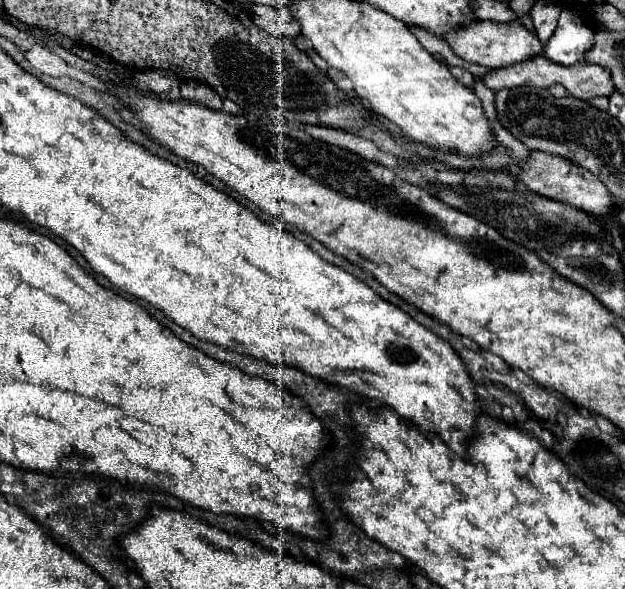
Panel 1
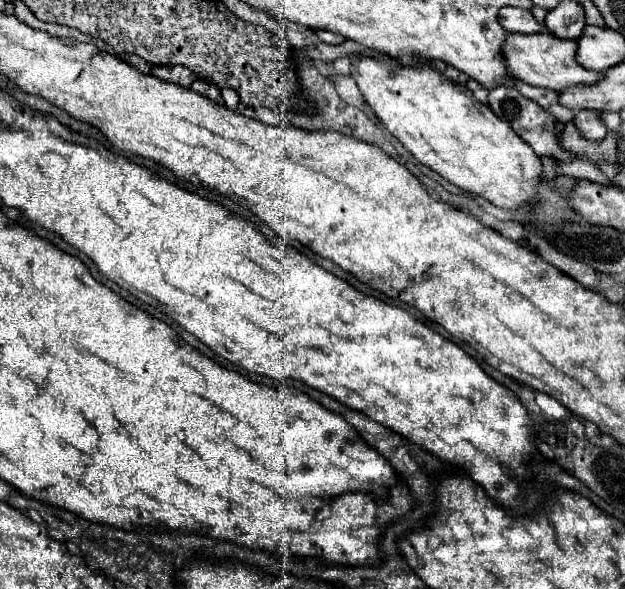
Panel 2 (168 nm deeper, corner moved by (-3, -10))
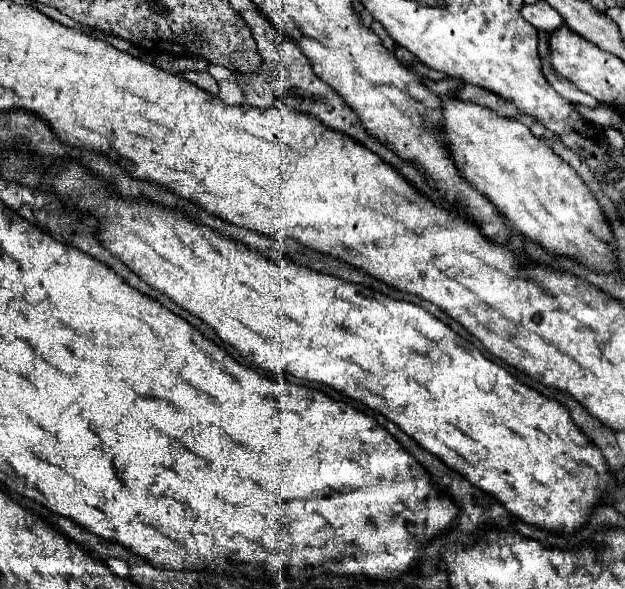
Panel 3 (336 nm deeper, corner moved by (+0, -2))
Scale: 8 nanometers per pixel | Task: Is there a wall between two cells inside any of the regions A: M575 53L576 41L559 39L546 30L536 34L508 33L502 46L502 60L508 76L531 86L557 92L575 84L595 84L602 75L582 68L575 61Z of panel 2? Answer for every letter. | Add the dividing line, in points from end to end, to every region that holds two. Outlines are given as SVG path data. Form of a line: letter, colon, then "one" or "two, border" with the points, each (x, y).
A: one

